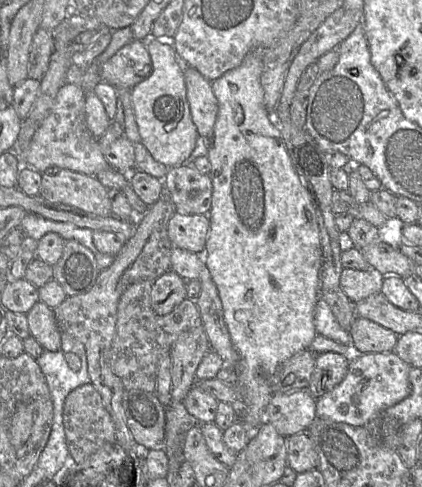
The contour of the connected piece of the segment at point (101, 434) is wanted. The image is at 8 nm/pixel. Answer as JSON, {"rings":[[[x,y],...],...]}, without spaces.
{"rings":[[[91,383],[82,385],[67,395],[63,406],[63,426],[72,466],[80,467],[104,444],[116,442],[110,414]]]}

